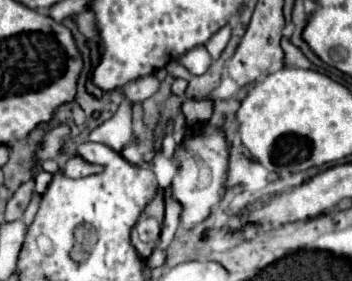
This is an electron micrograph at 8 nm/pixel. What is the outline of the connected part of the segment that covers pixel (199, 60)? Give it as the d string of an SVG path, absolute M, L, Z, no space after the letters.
M198 45L190 51L186 51L178 61L190 71L190 75L204 75L212 63L212 57L204 45Z

